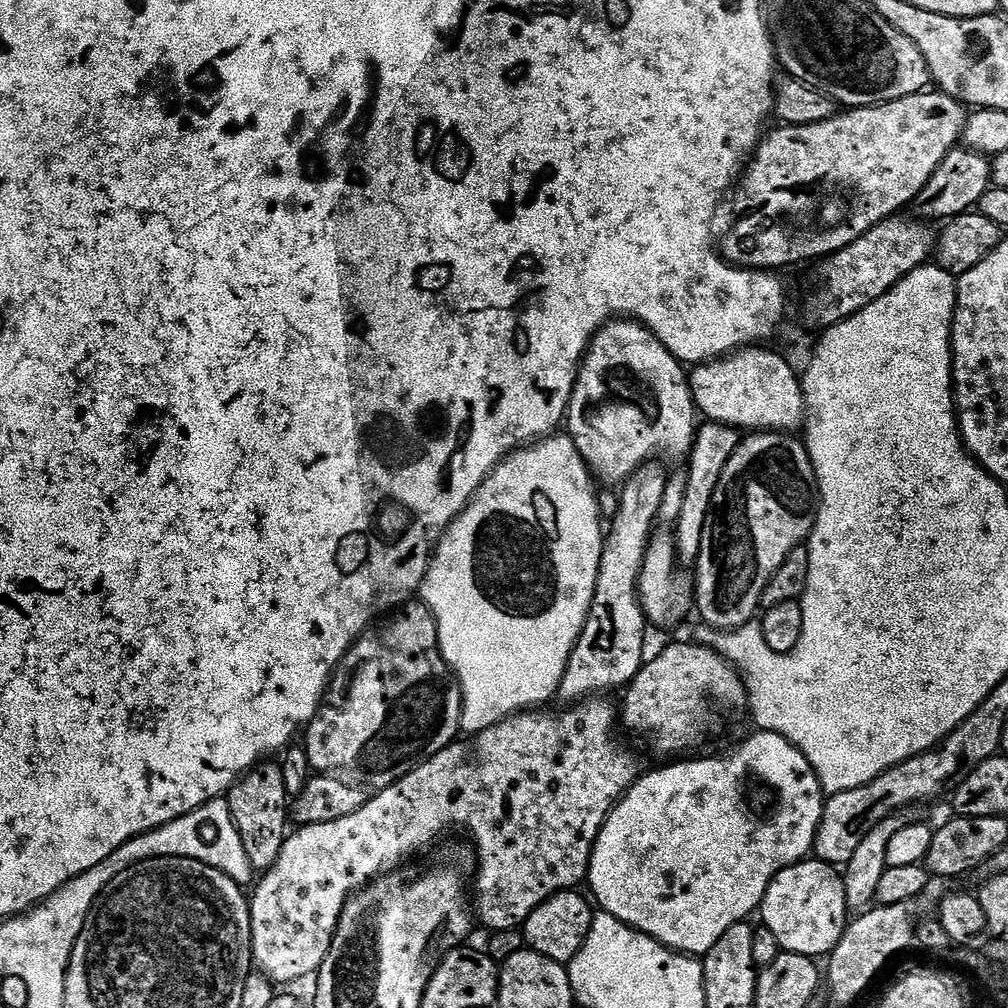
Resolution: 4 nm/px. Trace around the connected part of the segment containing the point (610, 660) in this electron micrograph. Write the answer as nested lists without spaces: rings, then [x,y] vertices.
[[[654,462],[646,464],[628,477],[623,485],[620,509],[612,520],[612,529],[607,529],[604,553],[600,555],[600,573],[592,608],[572,648],[568,668],[560,680],[559,699],[580,702],[597,694],[608,694],[604,692],[611,688],[623,689],[632,683],[645,663],[646,617],[639,594],[640,572],[650,551],[648,535],[664,504],[664,491],[668,488],[668,476],[657,466]]]

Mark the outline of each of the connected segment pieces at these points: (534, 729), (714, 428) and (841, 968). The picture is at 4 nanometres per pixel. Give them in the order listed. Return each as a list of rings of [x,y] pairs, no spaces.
[[[592,698],[587,702],[581,703],[579,706],[574,706],[570,712],[564,712],[561,716],[539,716],[539,711],[536,710],[525,710],[515,716],[509,716],[507,720],[503,720],[501,724],[495,724],[494,726],[490,726],[486,730],[482,730],[481,732],[477,732],[475,734],[469,735],[468,740],[461,739],[459,742],[453,742],[448,745],[447,748],[443,748],[441,752],[438,754],[434,754],[430,757],[430,759],[424,761],[424,763],[418,765],[413,772],[410,774],[406,774],[400,780],[396,781],[396,783],[391,784],[388,788],[379,789],[369,800],[366,802],[366,806],[362,806],[362,810],[358,810],[354,814],[346,814],[346,818],[338,818],[338,822],[322,822],[321,824],[306,824],[300,827],[297,827],[295,830],[285,839],[284,845],[282,846],[282,854],[278,854],[278,862],[274,862],[274,866],[269,868],[267,872],[263,873],[259,877],[258,883],[255,885],[256,893],[251,893],[250,896],[250,907],[252,909],[252,958],[255,964],[255,967],[259,969],[261,973],[269,980],[272,981],[273,985],[280,986],[280,984],[288,984],[291,980],[300,980],[303,976],[311,977],[313,974],[319,973],[320,967],[322,966],[322,962],[326,958],[326,954],[330,950],[330,946],[332,945],[332,939],[334,938],[334,934],[336,933],[336,927],[338,926],[338,922],[340,921],[340,915],[342,914],[342,910],[344,909],[344,904],[347,903],[349,896],[353,895],[357,890],[363,890],[367,888],[373,881],[377,879],[381,874],[388,874],[393,870],[399,869],[401,867],[400,864],[403,860],[408,860],[411,858],[415,852],[420,852],[423,848],[428,848],[432,843],[435,842],[436,839],[439,838],[443,832],[448,832],[451,828],[469,828],[472,831],[472,836],[476,839],[476,844],[474,843],[474,852],[478,857],[478,872],[480,868],[480,877],[475,877],[474,880],[474,888],[476,884],[476,912],[474,908],[474,916],[477,921],[480,920],[482,923],[488,927],[488,930],[492,932],[505,932],[506,930],[510,930],[511,928],[519,929],[527,916],[529,916],[532,911],[534,911],[538,906],[542,906],[542,902],[546,902],[553,896],[554,894],[558,894],[559,892],[567,892],[569,890],[575,889],[576,884],[583,885],[585,883],[587,874],[588,874],[588,863],[590,862],[590,858],[592,857],[592,847],[596,845],[596,839],[598,838],[598,834],[602,830],[602,826],[606,822],[606,818],[609,814],[612,813],[613,808],[616,807],[616,803],[620,801],[621,796],[624,795],[625,792],[628,791],[629,788],[632,787],[634,783],[634,775],[632,776],[632,772],[628,768],[624,768],[624,752],[619,748],[618,745],[612,741],[612,720],[614,724],[614,708],[612,712],[612,708],[607,704],[607,699],[604,698]]]
[[[704,422],[697,427],[696,441],[692,444],[691,453],[686,460],[688,481],[684,484],[684,501],[680,504],[680,517],[676,520],[674,556],[679,563],[681,560],[682,563],[692,566],[700,557],[702,530],[706,526],[708,512],[712,509],[712,499],[714,490],[718,486],[718,478],[722,470],[726,470],[726,462],[730,462],[741,439],[741,433],[737,429],[728,427],[727,424]]]
[[[885,904],[883,906],[873,906],[863,914],[857,915],[844,929],[844,937],[839,940],[834,949],[834,954],[827,957],[828,972],[826,968],[826,992],[832,995],[832,1000],[836,1004],[852,1004],[868,987],[872,984],[872,979],[883,970],[888,964],[891,956],[896,956],[899,952],[904,952],[914,944],[914,919],[907,904]]]

